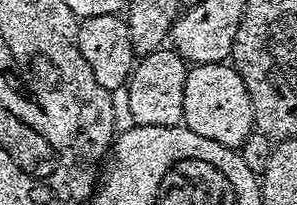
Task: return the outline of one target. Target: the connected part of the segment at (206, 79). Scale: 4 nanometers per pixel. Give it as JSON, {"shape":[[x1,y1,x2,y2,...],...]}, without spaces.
{"shape":[[229,62,195,64,186,71,183,114,184,127,203,138,211,138,211,142,219,142,219,146,234,150,240,149,242,142,255,130,247,86,243,78,239,78,237,69]]}

